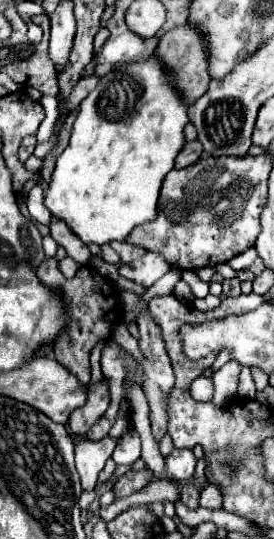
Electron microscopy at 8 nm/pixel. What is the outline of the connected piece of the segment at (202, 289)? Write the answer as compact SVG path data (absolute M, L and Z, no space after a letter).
M183 270L182 278L191 287L192 293L196 298L204 298L209 294L209 283L198 278L192 270Z

